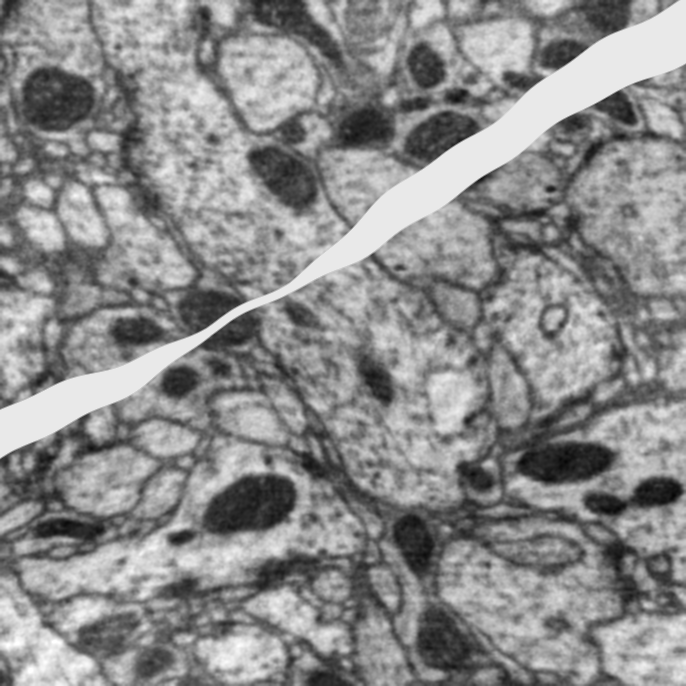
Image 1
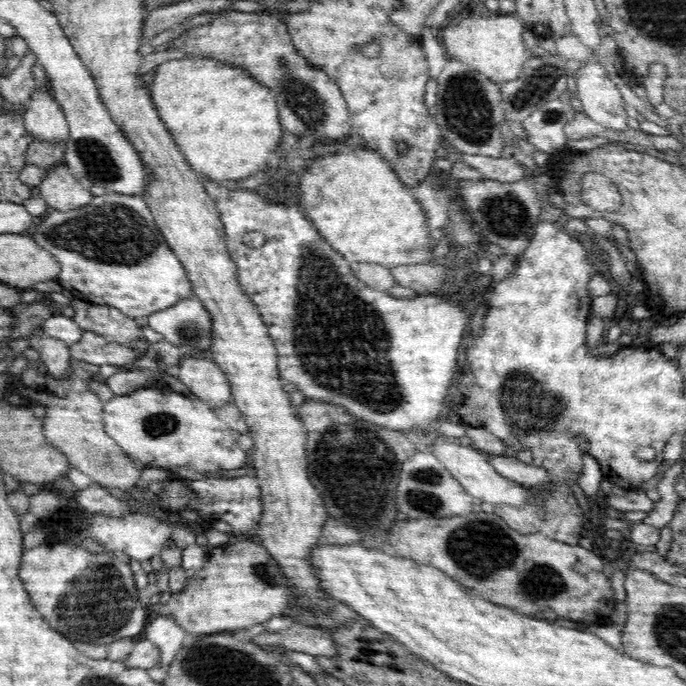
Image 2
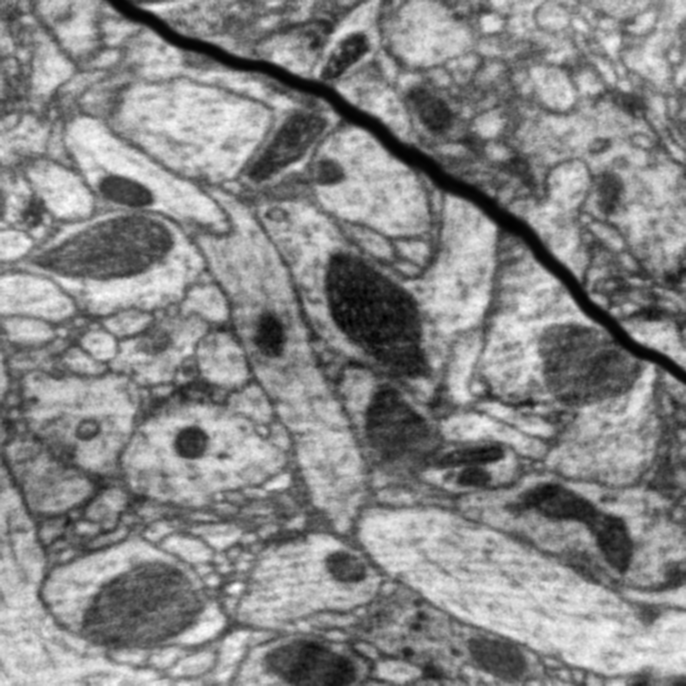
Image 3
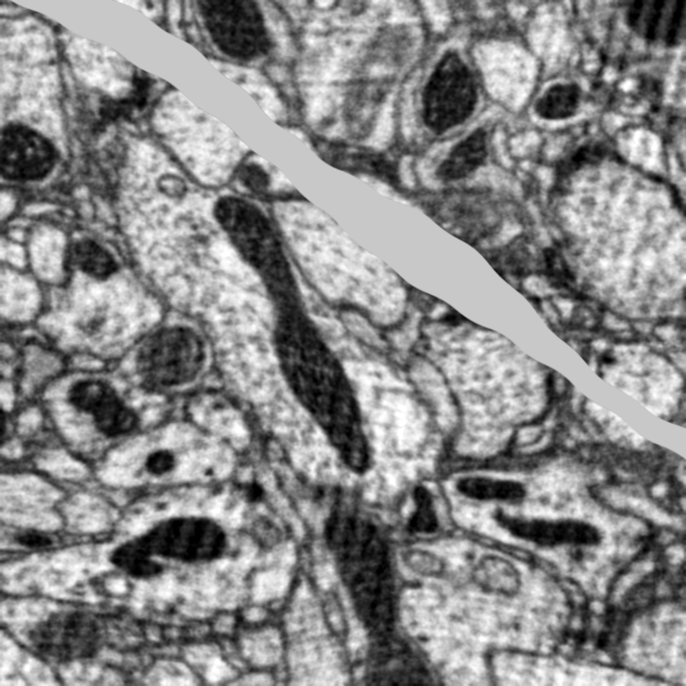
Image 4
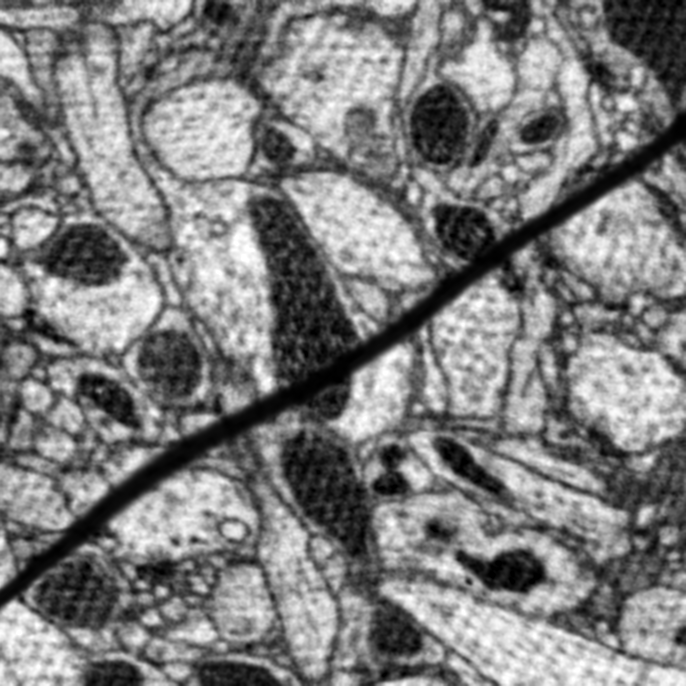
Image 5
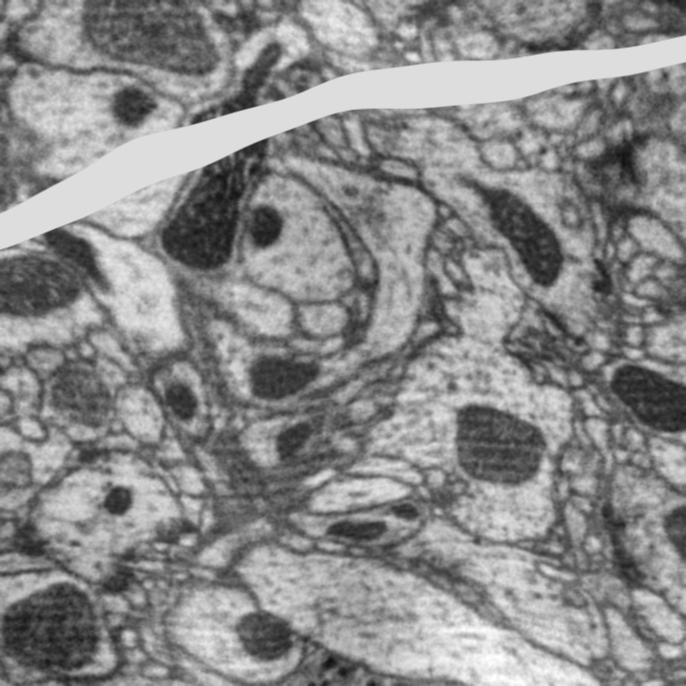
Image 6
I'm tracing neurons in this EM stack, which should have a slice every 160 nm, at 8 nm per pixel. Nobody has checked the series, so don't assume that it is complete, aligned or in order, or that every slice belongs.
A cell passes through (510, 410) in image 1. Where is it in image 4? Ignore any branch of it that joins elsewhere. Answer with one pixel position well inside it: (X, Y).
(429, 380)

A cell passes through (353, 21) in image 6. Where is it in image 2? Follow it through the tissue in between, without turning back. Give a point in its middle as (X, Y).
(498, 47)

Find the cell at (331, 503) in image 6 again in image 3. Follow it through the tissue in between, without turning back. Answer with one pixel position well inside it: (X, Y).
(466, 426)

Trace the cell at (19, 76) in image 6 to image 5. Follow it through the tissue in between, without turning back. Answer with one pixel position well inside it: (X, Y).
(202, 130)

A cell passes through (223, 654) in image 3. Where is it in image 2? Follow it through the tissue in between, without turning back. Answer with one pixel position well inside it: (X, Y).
(163, 630)

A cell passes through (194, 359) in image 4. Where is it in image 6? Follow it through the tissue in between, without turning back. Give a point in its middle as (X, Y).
(105, 344)

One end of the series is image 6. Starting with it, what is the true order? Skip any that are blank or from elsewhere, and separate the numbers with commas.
6, 3, 2, 5, 4, 1

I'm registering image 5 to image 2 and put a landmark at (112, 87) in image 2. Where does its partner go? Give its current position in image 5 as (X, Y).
(83, 112)

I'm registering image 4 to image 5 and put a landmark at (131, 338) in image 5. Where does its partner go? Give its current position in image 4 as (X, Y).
(127, 337)

